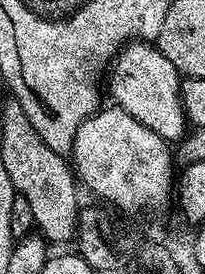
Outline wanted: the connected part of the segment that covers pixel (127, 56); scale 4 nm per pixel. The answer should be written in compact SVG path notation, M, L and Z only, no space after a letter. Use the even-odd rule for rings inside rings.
M132 41L123 45L109 66L108 81L109 77L108 97L114 100L111 102L117 108L128 111L132 119L144 123L148 131L156 131L156 135L163 137L167 143L177 143L186 137L188 122L182 109L183 78L151 42Z

